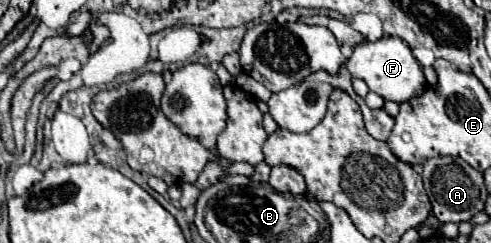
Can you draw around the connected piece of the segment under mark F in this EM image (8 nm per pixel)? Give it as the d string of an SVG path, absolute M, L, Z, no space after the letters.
M383 36L377 42L363 42L355 46L353 56L347 60L347 68L353 78L365 80L369 90L379 94L383 100L403 102L403 100L423 94L427 88L421 64L411 54L411 48L397 36Z

